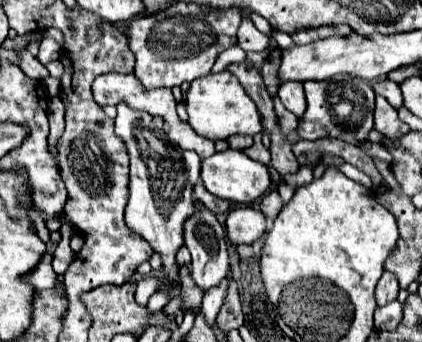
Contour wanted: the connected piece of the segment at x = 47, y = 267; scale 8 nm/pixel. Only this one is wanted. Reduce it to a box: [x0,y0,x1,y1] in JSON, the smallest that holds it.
[25,254,57,290]

